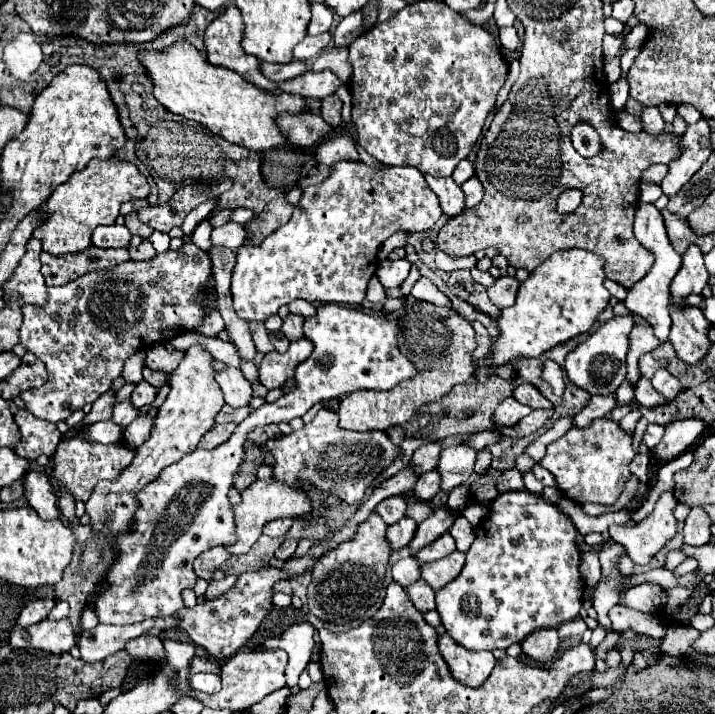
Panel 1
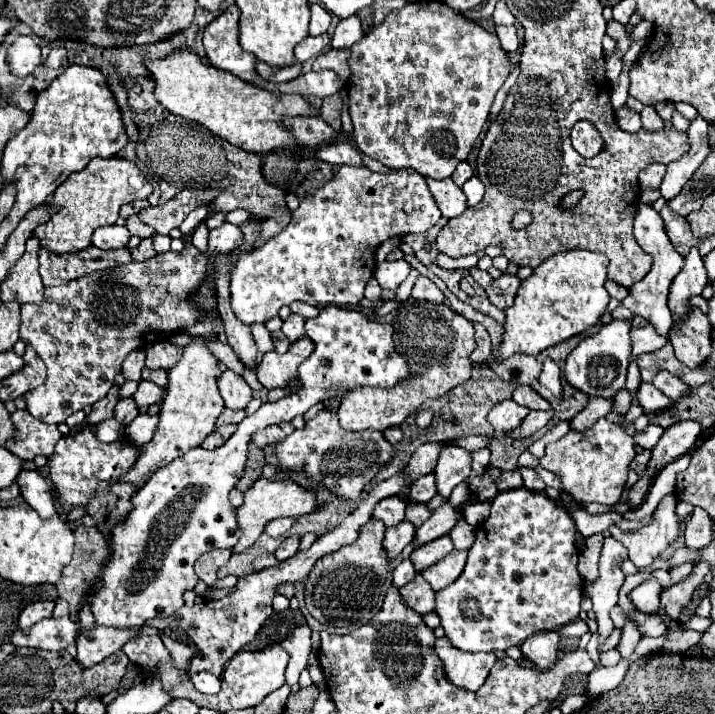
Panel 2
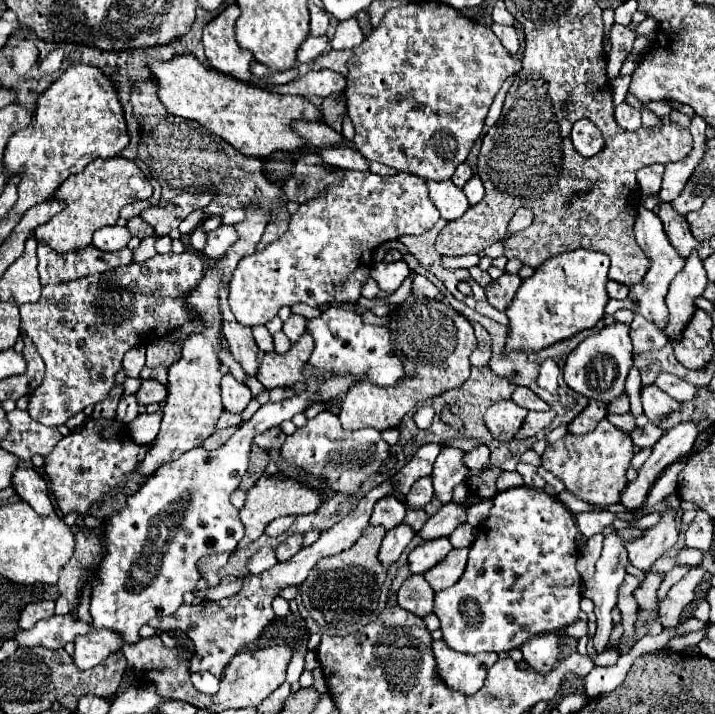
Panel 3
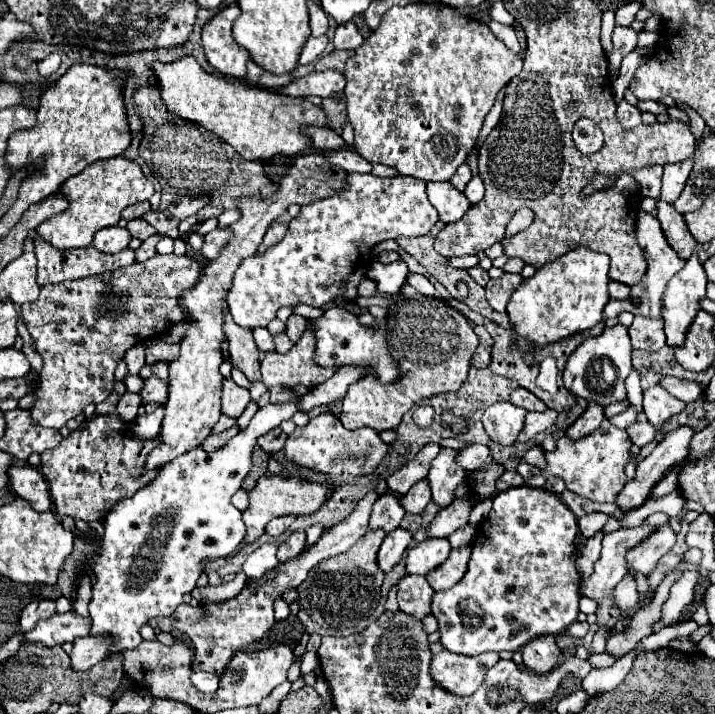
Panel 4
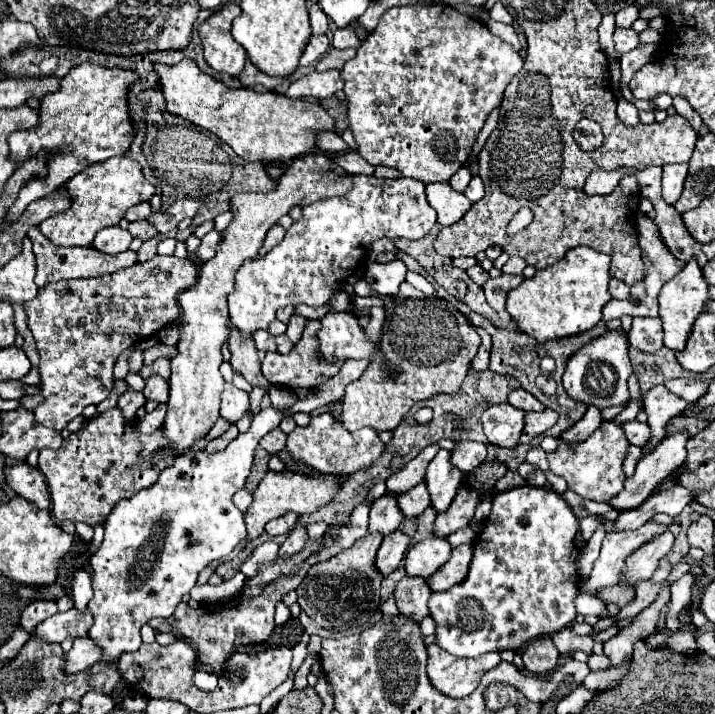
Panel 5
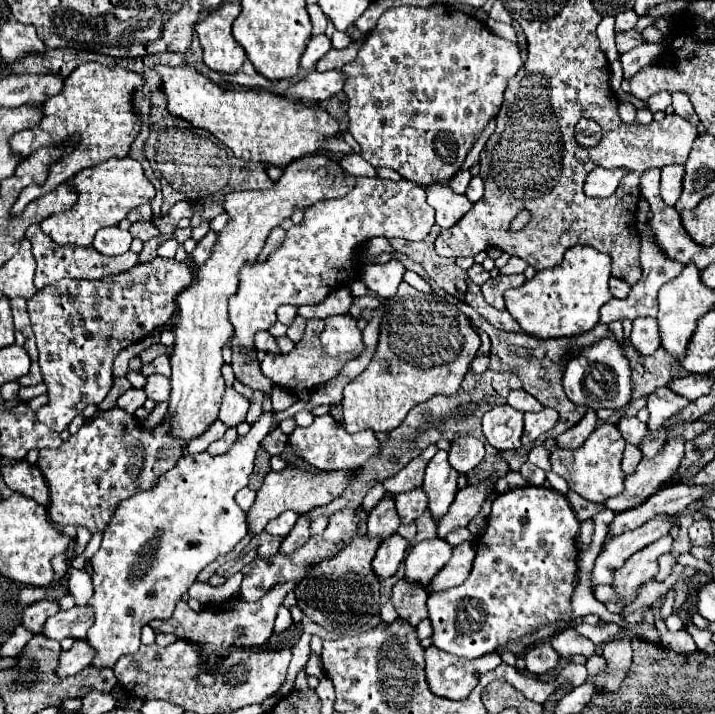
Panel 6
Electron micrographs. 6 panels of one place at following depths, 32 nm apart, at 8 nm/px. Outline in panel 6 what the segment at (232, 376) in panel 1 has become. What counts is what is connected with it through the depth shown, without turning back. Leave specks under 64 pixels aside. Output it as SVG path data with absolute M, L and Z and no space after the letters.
M232 386L226 388L222 396L222 406L220 406L220 420L226 426L238 426L248 412L248 398L240 392L236 392Z

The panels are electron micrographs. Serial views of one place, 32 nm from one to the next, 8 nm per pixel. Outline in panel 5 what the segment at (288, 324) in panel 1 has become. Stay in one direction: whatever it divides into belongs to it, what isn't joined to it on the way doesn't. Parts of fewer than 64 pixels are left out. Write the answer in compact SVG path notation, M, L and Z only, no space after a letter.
M294 314L292 318L290 318L290 322L288 322L288 330L286 330L286 336L296 344L298 340L300 340L300 336L302 336L302 332L304 332L304 326L306 326L306 318L302 318L302 316L298 316L298 314Z

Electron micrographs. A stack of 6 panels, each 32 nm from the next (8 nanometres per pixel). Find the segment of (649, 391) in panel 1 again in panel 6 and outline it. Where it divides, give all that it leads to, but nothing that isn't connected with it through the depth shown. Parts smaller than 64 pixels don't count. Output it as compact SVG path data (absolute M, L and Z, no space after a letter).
M660 386L656 388L652 394L646 396L648 402L646 402L646 410L650 412L650 420L648 420L648 428L654 436L660 434L664 422L668 418L672 418L674 414L678 414L682 408L686 408L688 400L674 394L672 390L668 390L666 386Z

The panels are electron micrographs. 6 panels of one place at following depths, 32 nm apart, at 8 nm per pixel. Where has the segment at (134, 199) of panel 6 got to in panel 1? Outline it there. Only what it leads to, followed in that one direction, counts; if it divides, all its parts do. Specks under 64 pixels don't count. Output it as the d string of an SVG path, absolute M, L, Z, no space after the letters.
M114 158L92 160L66 184L60 184L56 192L52 192L50 200L42 204L42 212L46 216L34 230L34 238L38 238L44 246L44 252L52 256L80 252L92 244L90 236L96 226L114 224L124 202L132 198L146 198L148 192L150 188L146 176L142 176L132 162L120 162Z

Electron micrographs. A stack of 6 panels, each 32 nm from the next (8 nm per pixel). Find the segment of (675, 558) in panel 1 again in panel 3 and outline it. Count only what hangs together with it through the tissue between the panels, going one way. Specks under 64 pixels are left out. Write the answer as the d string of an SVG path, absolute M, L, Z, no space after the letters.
M682 548L682 550L676 554L676 564L698 566L698 550L694 550L694 548Z

